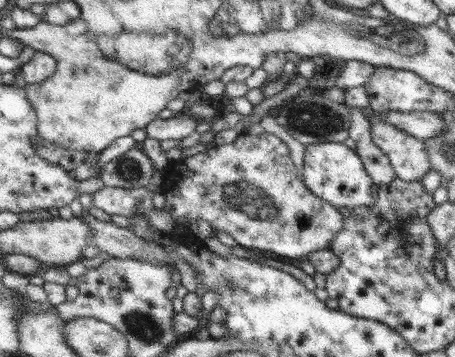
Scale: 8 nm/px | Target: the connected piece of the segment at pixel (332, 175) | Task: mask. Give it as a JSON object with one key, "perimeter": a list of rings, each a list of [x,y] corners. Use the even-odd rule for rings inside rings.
{"perimeter":[[[344,142],[311,144],[307,148],[303,173],[309,189],[338,208],[367,209],[377,198],[377,190],[380,189],[379,184],[369,175],[363,157],[356,149],[351,149]]]}

